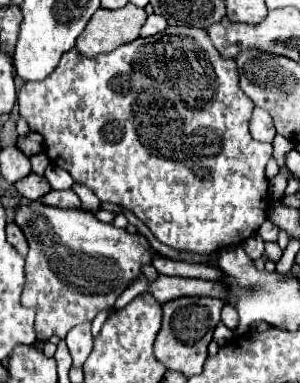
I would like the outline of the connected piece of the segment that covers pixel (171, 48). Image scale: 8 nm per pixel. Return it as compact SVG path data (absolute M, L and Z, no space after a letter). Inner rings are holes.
M168 27L158 35L140 37L130 45L122 45L112 53L98 55L94 59L88 59L78 49L72 49L70 53L62 55L60 65L54 69L54 73L50 73L50 77L46 77L46 81L24 83L18 95L18 105L20 105L20 115L28 121L28 127L44 137L44 151L54 165L68 171L76 183L82 183L88 189L92 189L100 201L110 201L132 211L154 233L158 241L170 247L176 245L174 249L188 249L196 253L220 251L228 245L236 245L236 241L238 243L246 241L250 235L254 235L260 229L260 225L266 219L270 193L268 193L268 179L264 175L264 167L272 159L274 149L270 143L258 143L256 139L252 139L248 131L248 123L250 123L250 109L254 109L254 103L238 89L238 69L234 59L224 59L216 51L204 29Z

